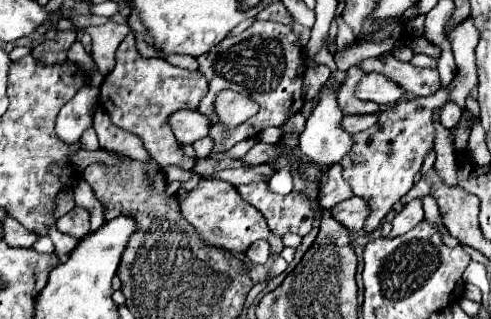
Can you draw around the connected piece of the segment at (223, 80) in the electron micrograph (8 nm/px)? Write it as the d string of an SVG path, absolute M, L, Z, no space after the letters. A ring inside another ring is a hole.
M255 21L249 29L245 29L237 37L223 39L217 43L207 55L197 57L199 71L209 81L209 93L201 99L199 111L209 117L209 137L215 141L213 155L221 155L229 151L235 143L257 137L265 127L283 127L289 117L301 111L303 107L303 73L305 67L301 63L301 45L291 27L275 21ZM221 89L233 89L241 95L251 97L259 103L259 113L239 125L227 139L223 139L223 129L215 121L213 99Z

